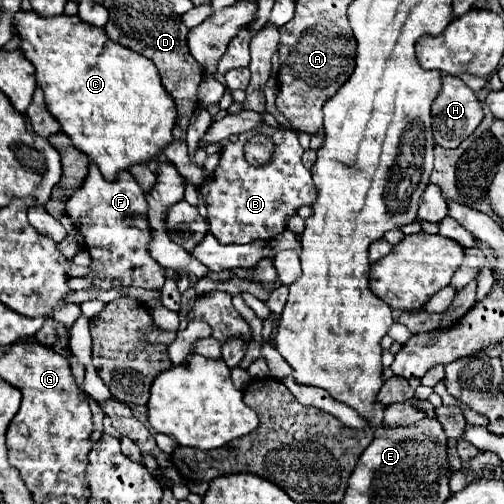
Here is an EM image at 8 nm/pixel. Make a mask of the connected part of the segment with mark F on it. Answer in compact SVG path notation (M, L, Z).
M90 164L88 176L70 200L66 202L66 216L84 238L84 246L92 258L88 274L70 280L70 290L110 290L116 286L136 286L146 290L160 290L164 286L164 268L150 256L150 228L148 204L144 190L130 172L120 172L114 182L104 180L96 164Z

